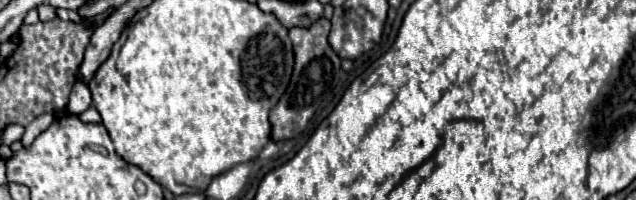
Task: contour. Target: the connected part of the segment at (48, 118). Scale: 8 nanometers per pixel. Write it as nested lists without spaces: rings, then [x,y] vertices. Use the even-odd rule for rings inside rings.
[[[51,112],[48,114],[43,114],[39,116],[34,121],[32,121],[25,129],[25,133],[22,137],[22,145],[25,148],[29,148],[35,138],[44,130],[46,130],[50,124],[54,121],[55,113]]]

